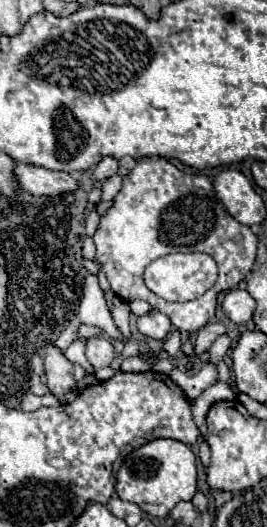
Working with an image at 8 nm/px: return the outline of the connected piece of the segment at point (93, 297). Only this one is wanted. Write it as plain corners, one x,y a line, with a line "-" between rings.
86,274
86,282
84,282
84,296
82,296
82,302
80,302
80,312
78,316
70,322
70,326
58,336
60,342
56,340
54,344
62,350
66,350
72,342
74,342
74,336
76,336
76,330
80,324
102,324
100,328
104,330
106,336
114,338
114,340
120,340
120,342
126,342
124,334
120,332
120,328
114,324
112,316
110,316
110,310
106,306
106,298
104,298
104,292
100,290
98,286
98,276
96,274

